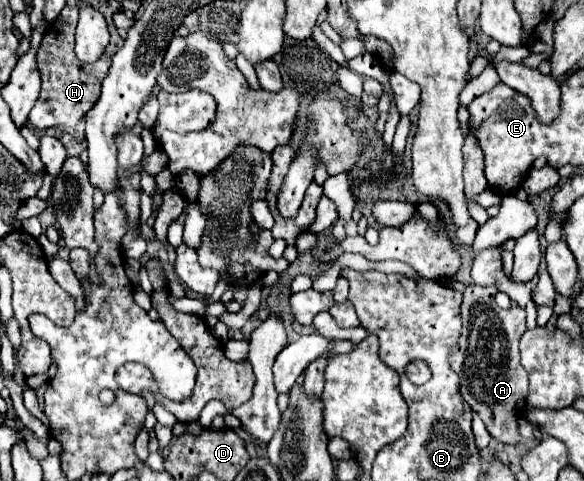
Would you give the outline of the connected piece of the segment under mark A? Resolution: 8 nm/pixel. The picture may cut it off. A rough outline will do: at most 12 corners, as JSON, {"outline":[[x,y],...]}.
{"outline":[[497,285],[463,293],[449,353],[461,395],[499,443],[527,399],[521,307]]}

